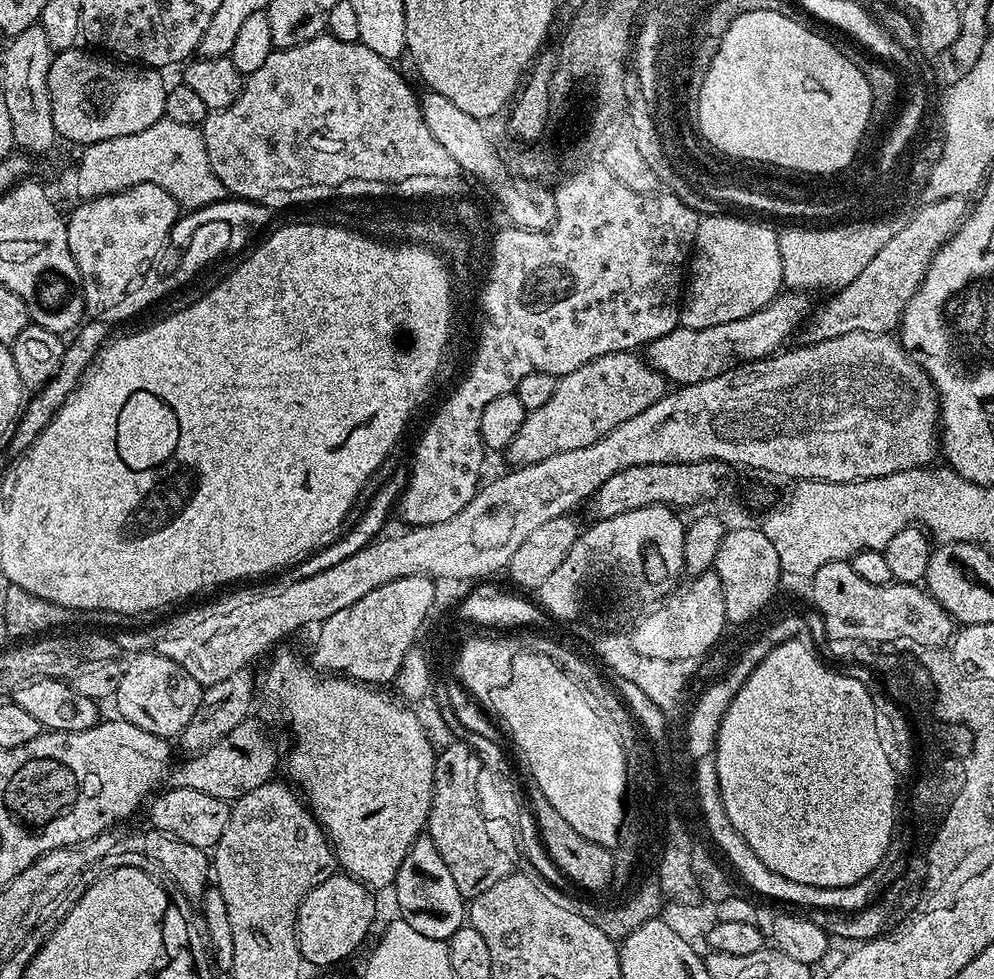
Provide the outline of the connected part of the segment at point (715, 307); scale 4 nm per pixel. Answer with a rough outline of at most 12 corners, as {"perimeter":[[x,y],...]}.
{"perimeter":[[705,215],[685,328],[738,322],[780,295],[774,227]]}

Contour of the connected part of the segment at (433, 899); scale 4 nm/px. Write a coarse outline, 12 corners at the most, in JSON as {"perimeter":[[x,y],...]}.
{"perimeter":[[427,834],[394,891],[399,919],[447,942],[465,927],[464,895]]}

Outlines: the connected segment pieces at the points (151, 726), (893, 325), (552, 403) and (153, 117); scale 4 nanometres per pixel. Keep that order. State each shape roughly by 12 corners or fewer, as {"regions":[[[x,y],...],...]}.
{"regions":[[[161,652],[123,665],[114,705],[146,734],[179,737],[202,686]],[[966,200],[925,203],[805,319],[804,344],[895,333]],[[635,351],[559,377],[506,449],[537,464],[654,406],[664,375]],[[75,46],[55,53],[61,141],[97,144],[165,119],[163,71]]]}

